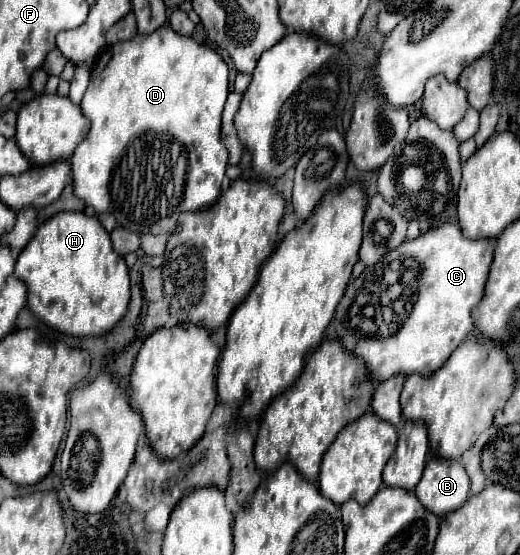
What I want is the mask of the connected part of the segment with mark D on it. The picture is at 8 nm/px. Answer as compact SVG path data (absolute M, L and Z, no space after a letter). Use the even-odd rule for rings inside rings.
M169 25L159 27L151 35L135 35L129 41L119 41L117 45L111 45L109 49L105 49L99 55L99 59L95 61L93 69L91 69L91 81L89 81L89 87L87 87L83 99L81 99L81 111L91 121L91 129L89 129L87 137L77 145L75 153L71 157L73 191L75 191L75 195L79 199L83 199L87 205L91 205L95 209L95 213L99 213L99 215L101 213L111 213L111 215L115 215L115 219L117 219L117 223L121 227L127 227L127 229L131 229L131 231L135 231L139 235L145 235L145 233L153 233L153 235L173 233L175 225L177 225L177 217L181 213L199 211L199 209L211 207L215 203L217 195L221 193L221 183L223 183L225 169L227 169L227 159L229 159L229 151L221 143L221 111L223 111L227 93L229 93L229 69L227 69L225 61L221 59L221 55L217 51L213 51L211 47L207 47L203 43L197 43L193 37L183 37L183 35L175 33L175 31L171 31ZM183 149L187 153L185 179L183 179L183 187L175 187L175 165L177 165L177 159L175 159L173 151L183 151Z

